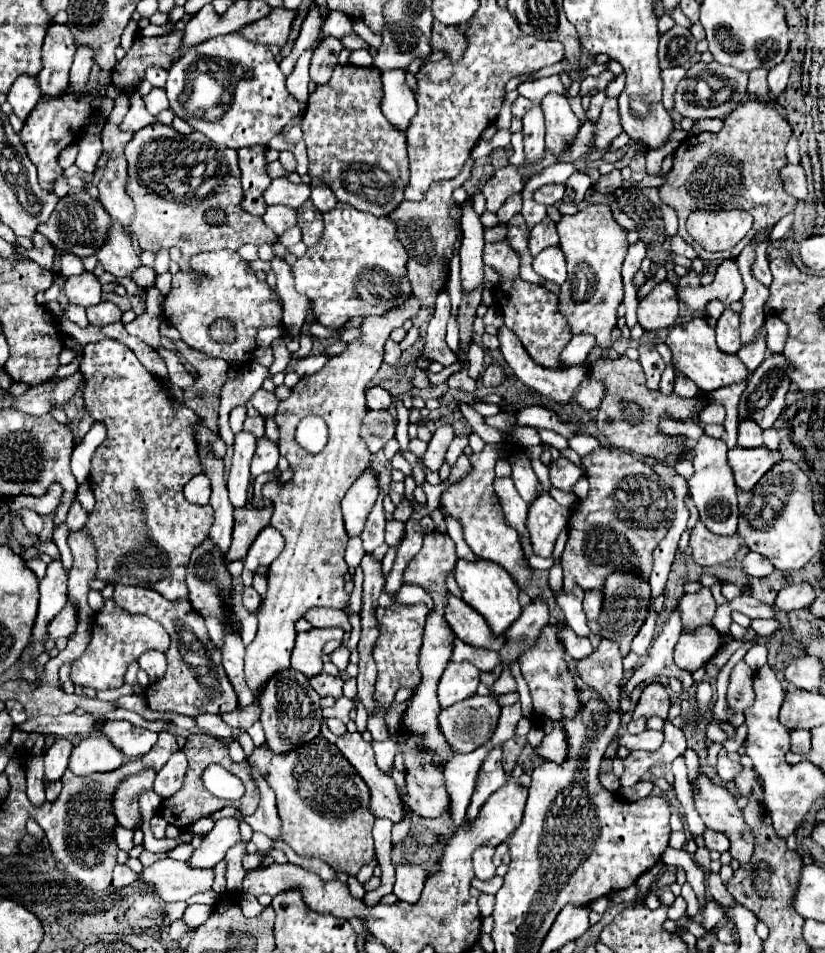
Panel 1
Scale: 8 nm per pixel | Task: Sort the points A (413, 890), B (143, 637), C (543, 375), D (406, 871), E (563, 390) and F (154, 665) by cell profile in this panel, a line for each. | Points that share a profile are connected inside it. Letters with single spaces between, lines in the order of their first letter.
A D
B
C E
F

